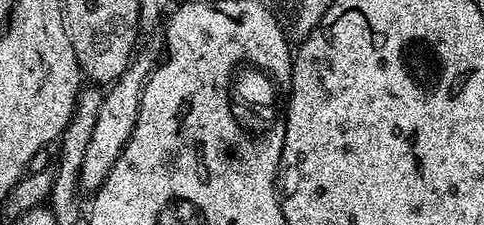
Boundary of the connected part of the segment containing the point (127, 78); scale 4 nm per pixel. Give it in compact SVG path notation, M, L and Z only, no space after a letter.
M142 49L135 54L127 71L107 86L102 99L102 107L98 111L98 120L94 122L94 131L90 134L90 143L86 146L86 155L82 155L79 184L81 190L95 191L102 187L102 183L110 175L118 155L122 155L122 151L134 131L134 123L138 123L140 96L144 90L144 85L148 82L148 74L154 68L151 51Z

